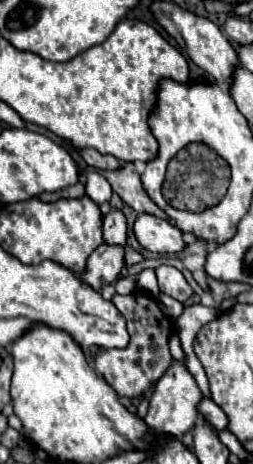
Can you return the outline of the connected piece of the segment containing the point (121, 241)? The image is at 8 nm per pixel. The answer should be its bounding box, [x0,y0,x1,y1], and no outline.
[103,209,127,247]

